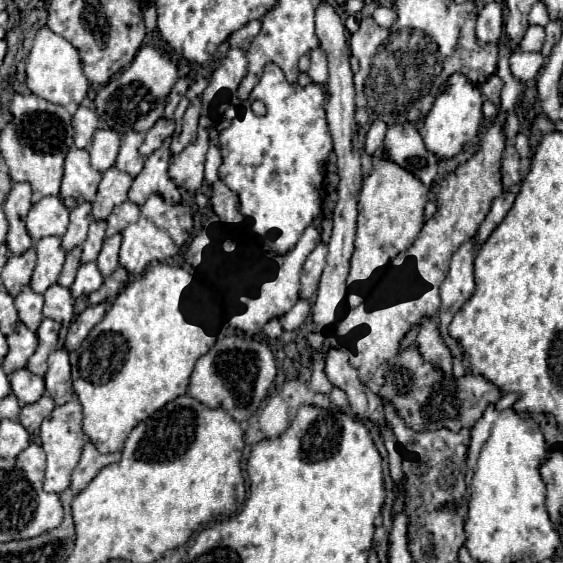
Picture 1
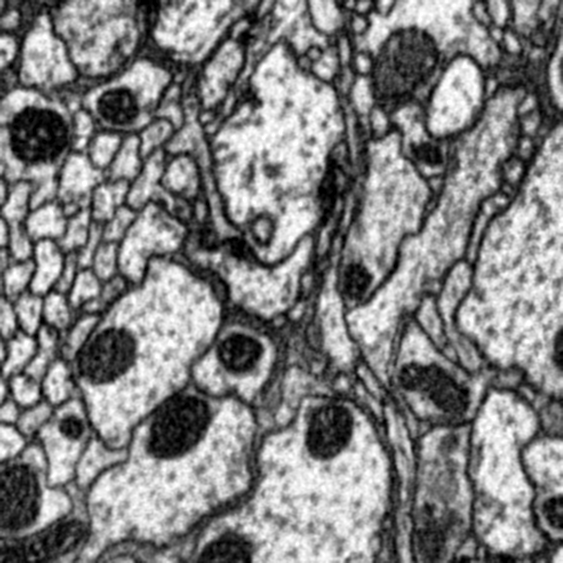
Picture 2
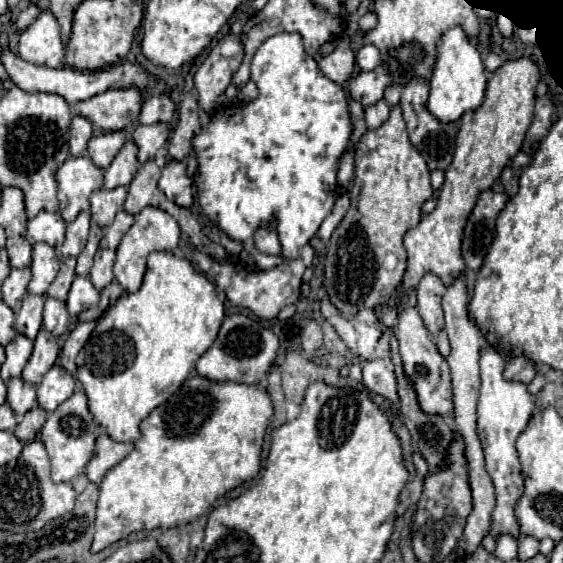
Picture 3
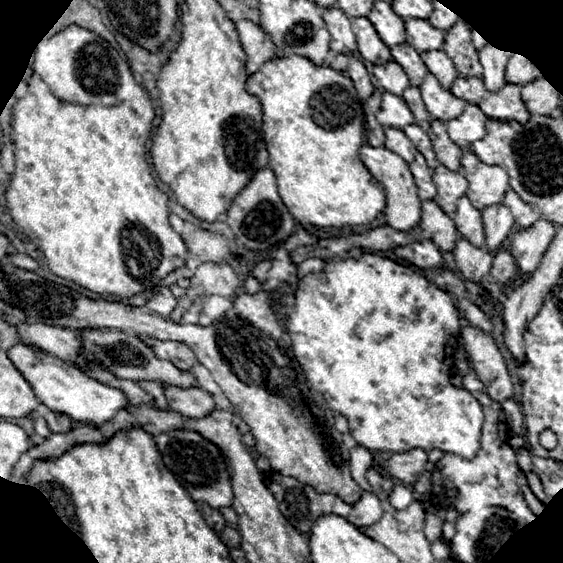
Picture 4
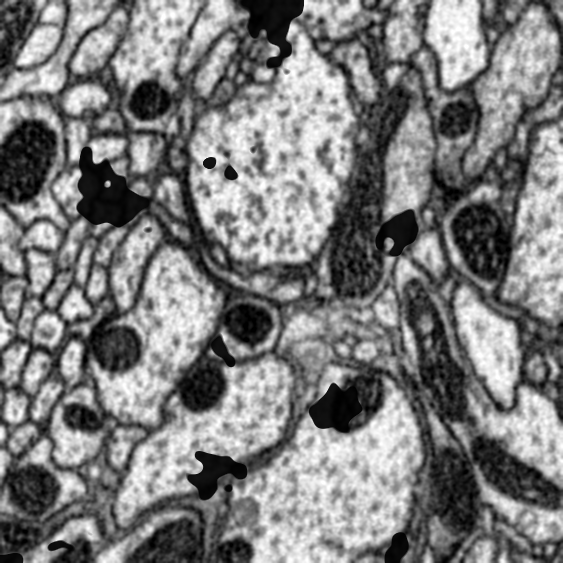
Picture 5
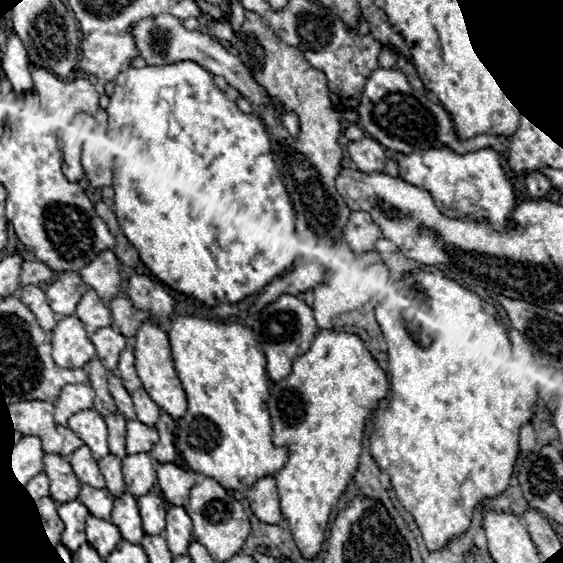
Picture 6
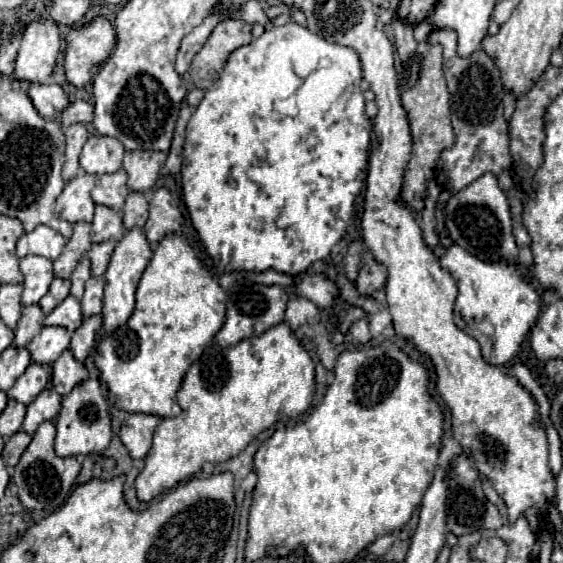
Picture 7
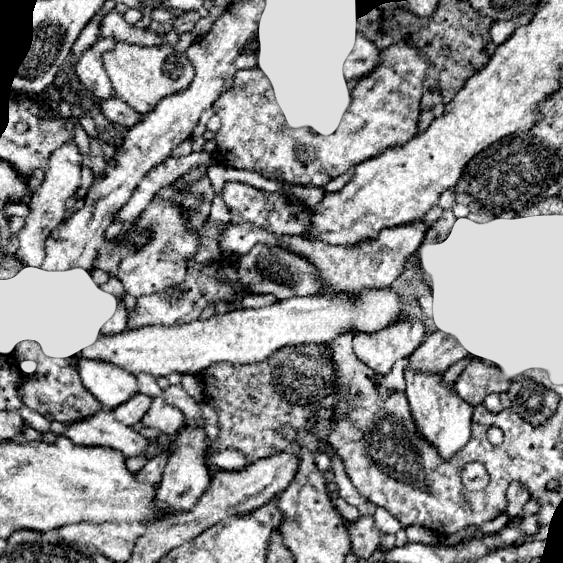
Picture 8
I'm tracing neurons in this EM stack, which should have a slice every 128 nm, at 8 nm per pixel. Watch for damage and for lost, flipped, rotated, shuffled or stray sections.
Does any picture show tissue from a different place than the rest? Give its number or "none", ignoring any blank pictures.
8

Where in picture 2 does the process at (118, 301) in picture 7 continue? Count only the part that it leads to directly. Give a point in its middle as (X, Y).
(154, 233)

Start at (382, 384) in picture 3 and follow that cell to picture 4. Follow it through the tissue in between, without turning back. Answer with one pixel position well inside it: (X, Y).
(164, 302)

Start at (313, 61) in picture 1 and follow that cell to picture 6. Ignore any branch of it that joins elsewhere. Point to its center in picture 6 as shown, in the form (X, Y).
(164, 39)

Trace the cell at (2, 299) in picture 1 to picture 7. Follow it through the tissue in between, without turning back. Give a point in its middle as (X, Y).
(0, 337)

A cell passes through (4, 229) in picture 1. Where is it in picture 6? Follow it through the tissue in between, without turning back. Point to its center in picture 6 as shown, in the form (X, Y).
(24, 460)

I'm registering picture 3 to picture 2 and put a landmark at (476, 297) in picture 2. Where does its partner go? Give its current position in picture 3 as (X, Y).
(476, 297)

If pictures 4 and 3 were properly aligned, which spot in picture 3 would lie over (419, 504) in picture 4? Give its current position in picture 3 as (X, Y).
(370, 35)

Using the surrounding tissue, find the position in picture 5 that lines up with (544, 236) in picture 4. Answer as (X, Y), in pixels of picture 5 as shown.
(82, 105)

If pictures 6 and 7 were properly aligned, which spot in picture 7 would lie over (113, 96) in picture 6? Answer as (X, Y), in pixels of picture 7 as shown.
(268, 36)

